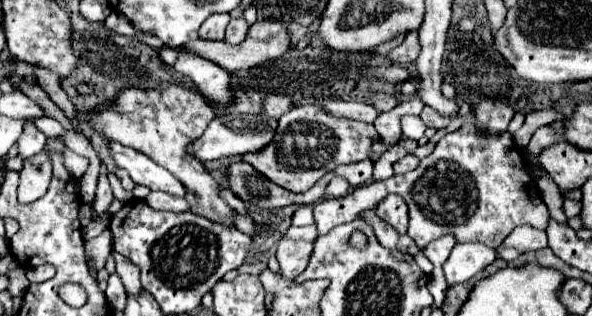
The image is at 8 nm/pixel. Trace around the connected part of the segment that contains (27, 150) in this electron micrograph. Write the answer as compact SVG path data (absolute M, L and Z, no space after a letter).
M26 121L24 131L22 131L20 139L18 139L18 147L20 147L18 155L26 159L26 157L32 157L32 155L40 153L44 149L44 145L46 145L46 139L48 137L38 127L28 125L28 121Z

